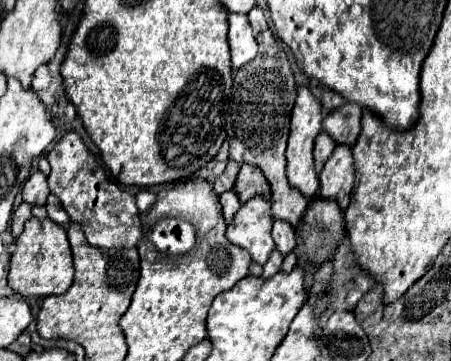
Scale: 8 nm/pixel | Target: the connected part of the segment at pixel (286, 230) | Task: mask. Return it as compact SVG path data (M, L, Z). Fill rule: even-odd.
M274 221L272 237L274 237L276 249L280 249L280 253L284 255L296 247L296 233L288 221Z

